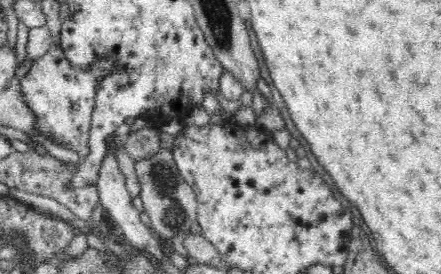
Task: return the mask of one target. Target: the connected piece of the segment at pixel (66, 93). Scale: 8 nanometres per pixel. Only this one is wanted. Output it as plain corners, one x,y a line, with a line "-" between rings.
52,45
43,57
35,60
31,69
20,79
22,93
28,107
35,113
36,129
58,145
72,149
81,158
90,155
90,130
94,116
95,97
106,77
119,67
119,57
109,55
97,59
89,67
73,66
64,55
61,46

